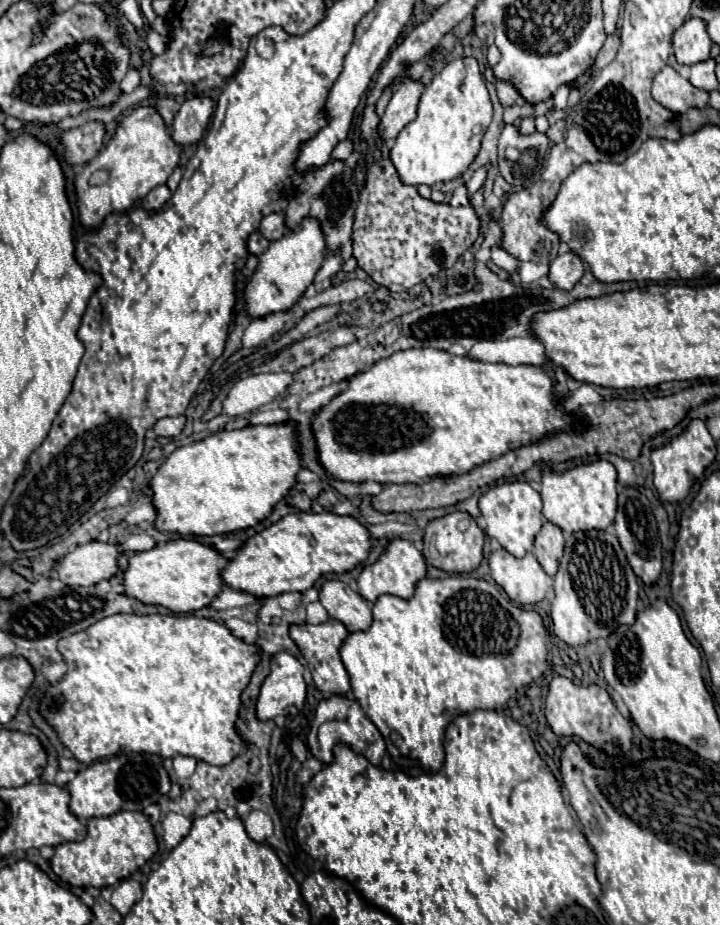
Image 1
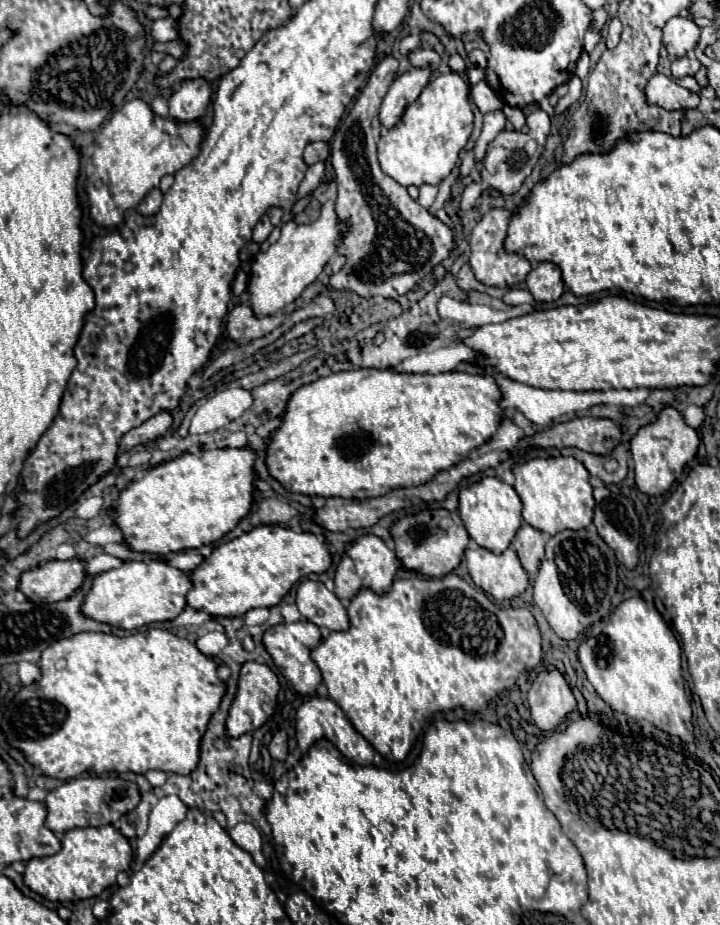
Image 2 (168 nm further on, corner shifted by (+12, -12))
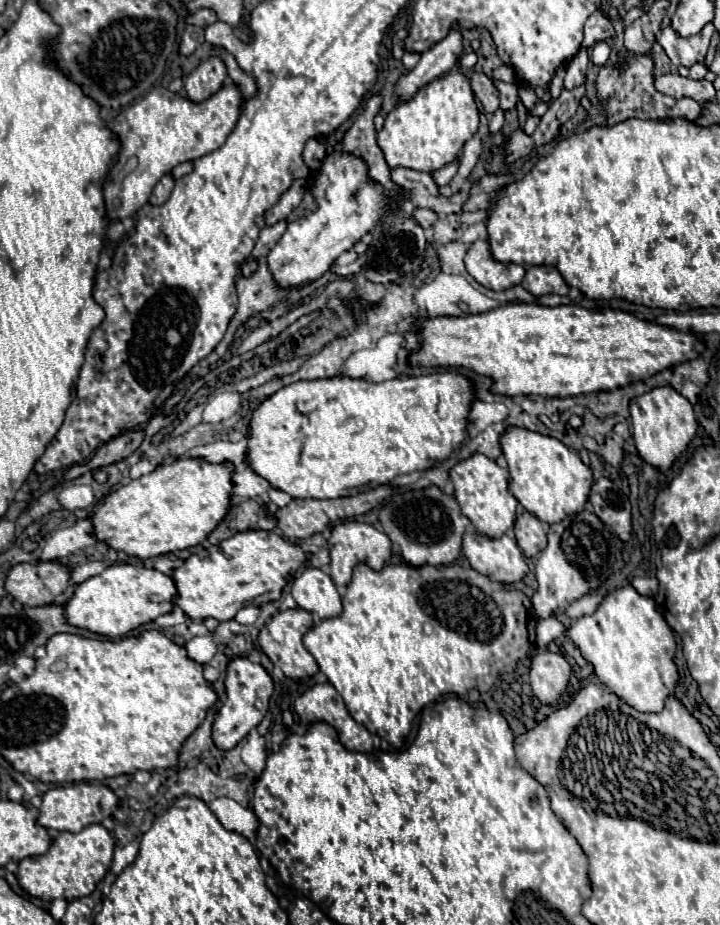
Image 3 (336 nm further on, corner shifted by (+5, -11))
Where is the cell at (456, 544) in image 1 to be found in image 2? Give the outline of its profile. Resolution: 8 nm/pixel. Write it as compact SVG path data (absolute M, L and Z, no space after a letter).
M424 510L420 514L402 516L392 526L392 538L396 542L396 556L400 558L402 566L428 578L442 578L458 568L470 542L464 524L458 522L448 510Z

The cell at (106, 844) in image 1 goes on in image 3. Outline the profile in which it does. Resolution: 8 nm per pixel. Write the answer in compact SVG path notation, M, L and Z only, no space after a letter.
M87 825L79 833L61 831L53 839L47 853L37 857L25 857L23 861L19 861L17 881L21 889L25 889L31 897L43 901L53 901L53 899L73 901L93 893L95 885L103 879L103 875L111 865L113 849L115 849L115 841L111 833L101 825Z

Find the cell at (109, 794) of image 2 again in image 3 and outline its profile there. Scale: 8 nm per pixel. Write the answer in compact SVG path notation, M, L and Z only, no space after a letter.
M71 783L71 785L61 785L43 793L37 823L55 833L59 831L79 833L83 827L101 823L101 819L111 817L111 813L117 807L119 807L119 797L109 787L99 783Z

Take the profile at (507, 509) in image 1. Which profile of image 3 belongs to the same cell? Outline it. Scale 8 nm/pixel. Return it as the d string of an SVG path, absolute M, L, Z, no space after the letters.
M473 453L471 457L459 461L449 471L451 483L455 485L455 499L461 507L461 513L469 517L473 527L487 535L487 537L501 537L505 535L517 517L517 499L509 493L509 473L507 469L499 467L493 459Z

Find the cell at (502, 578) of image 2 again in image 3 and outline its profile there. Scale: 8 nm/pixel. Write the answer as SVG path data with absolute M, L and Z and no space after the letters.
M467 531L463 535L463 555L475 571L505 585L521 581L529 573L525 557L511 531L497 539Z

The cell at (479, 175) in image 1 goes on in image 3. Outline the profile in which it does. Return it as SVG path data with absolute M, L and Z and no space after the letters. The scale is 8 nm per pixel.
M493 79L493 85L497 87L499 91L499 101L501 101L501 109L507 111L511 107L515 107L515 103L519 101L519 95L517 95L517 87L511 85L511 83L503 83L503 81L497 81Z

